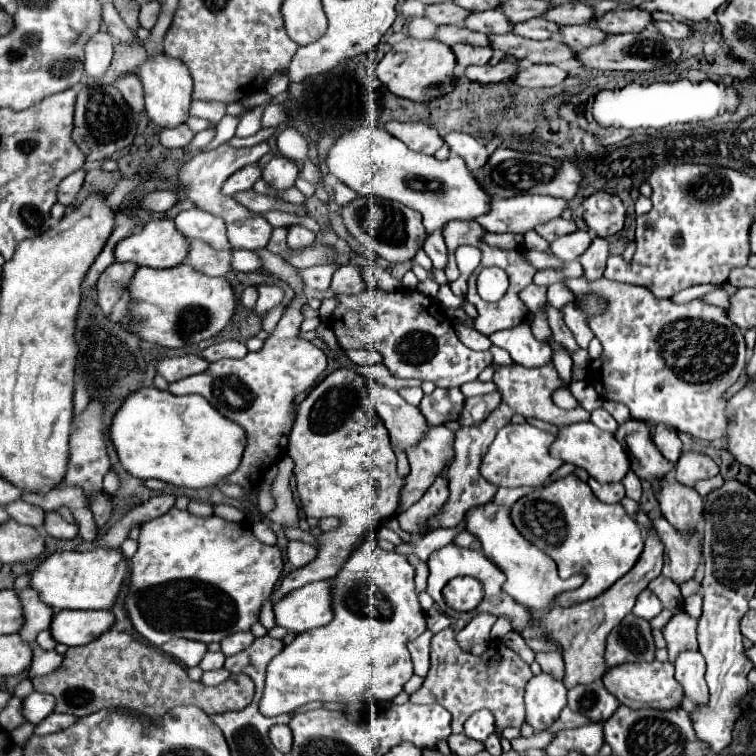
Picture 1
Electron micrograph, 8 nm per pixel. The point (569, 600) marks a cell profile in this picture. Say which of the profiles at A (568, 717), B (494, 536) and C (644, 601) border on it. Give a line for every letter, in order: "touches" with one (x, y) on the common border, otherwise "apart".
A: apart
B: touches (548, 557)
C: apart

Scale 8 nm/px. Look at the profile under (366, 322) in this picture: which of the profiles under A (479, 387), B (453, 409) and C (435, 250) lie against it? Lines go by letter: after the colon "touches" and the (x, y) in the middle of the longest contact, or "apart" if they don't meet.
A: touches (469, 382)
B: touches (447, 388)
C: apart

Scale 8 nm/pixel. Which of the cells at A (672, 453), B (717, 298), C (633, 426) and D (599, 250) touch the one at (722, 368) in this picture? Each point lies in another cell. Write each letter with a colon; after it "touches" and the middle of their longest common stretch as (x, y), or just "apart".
A: touches (667, 424)
B: touches (713, 303)
C: touches (643, 420)
D: touches (591, 282)

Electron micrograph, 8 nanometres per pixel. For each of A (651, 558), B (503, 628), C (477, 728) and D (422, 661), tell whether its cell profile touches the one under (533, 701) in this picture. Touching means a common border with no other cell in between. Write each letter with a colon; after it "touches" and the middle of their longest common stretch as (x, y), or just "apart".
A: touches (564, 686)
B: apart
C: apart
D: apart

